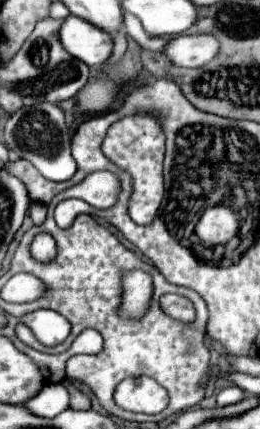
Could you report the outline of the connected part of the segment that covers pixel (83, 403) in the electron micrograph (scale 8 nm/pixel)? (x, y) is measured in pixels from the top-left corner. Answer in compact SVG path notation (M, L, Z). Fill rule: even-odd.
M69 379L65 381L65 385L67 385L69 395L71 395L71 409L91 409L89 399L87 399L81 391L77 391L77 389L71 385L71 381L69 381Z

